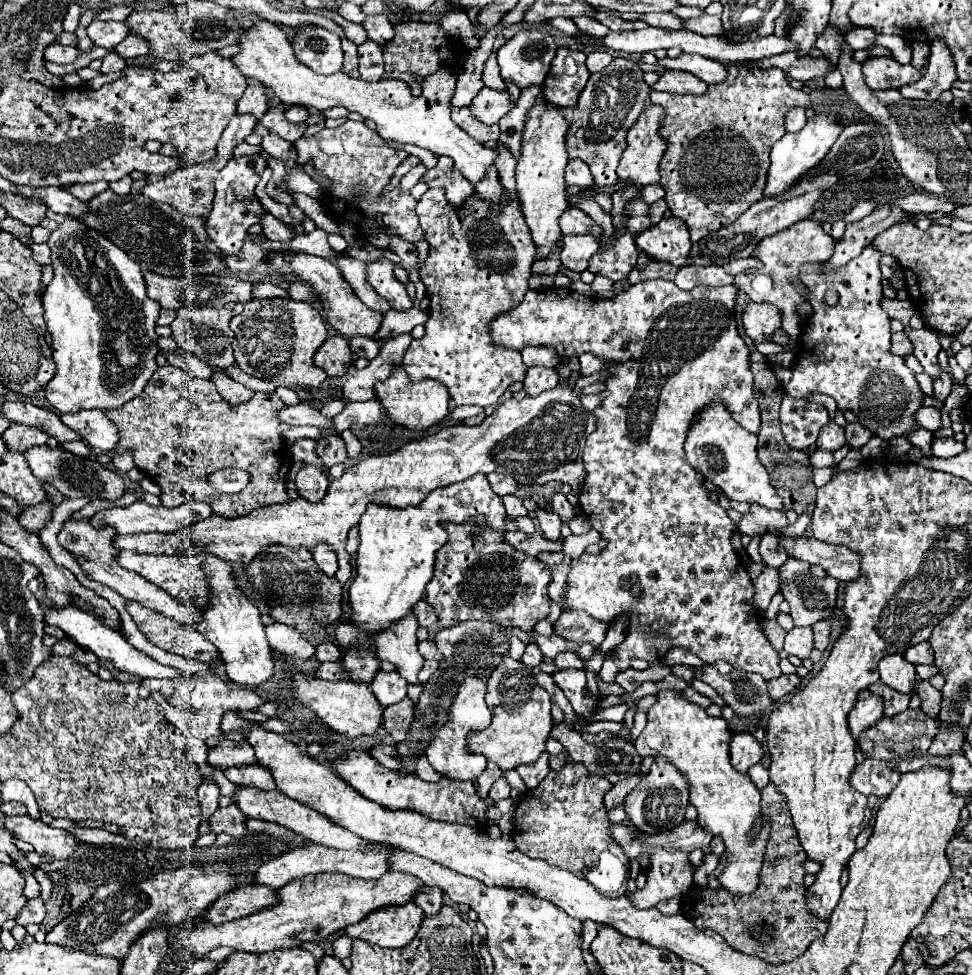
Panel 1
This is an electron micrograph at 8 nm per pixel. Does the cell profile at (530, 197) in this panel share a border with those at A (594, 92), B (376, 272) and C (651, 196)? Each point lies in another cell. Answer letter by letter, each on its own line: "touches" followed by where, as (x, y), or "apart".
A: touches (567, 126)
B: apart
C: apart

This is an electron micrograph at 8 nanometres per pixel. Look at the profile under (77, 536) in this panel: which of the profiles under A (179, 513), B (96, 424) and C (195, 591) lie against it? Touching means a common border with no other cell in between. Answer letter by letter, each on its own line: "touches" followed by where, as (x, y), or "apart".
A: touches (102, 528)
B: apart
C: touches (153, 583)

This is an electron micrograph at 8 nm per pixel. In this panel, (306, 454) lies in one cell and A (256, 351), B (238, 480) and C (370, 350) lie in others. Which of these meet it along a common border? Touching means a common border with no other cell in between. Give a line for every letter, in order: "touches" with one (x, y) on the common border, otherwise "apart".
A: apart
B: apart
C: apart

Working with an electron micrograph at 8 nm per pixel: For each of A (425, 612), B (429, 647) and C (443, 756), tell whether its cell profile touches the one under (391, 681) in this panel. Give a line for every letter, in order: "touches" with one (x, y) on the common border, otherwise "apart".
A: apart
B: apart
C: apart

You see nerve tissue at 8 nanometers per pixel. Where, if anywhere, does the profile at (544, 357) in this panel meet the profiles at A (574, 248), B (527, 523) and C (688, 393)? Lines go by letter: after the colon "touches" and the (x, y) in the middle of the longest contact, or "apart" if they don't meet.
A: apart
B: apart
C: touches (544, 346)

